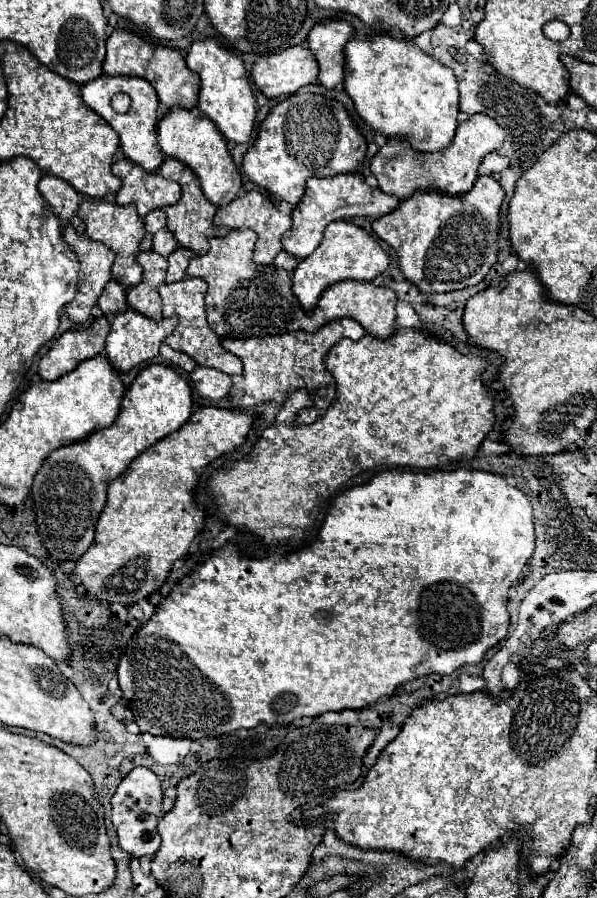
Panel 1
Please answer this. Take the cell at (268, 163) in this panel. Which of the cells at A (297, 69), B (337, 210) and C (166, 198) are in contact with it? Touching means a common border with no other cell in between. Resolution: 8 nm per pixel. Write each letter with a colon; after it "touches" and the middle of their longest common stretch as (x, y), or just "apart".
A: touches (291, 94)
B: touches (322, 177)
C: apart

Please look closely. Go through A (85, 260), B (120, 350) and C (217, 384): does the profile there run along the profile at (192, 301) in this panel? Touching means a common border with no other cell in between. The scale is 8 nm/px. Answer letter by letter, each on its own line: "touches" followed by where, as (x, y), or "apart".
A: apart
B: touches (174, 327)
C: touches (215, 369)

